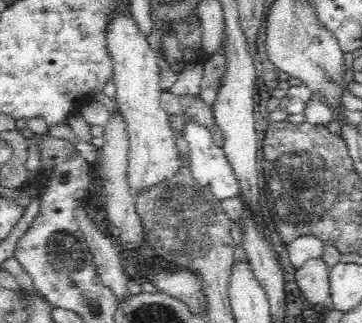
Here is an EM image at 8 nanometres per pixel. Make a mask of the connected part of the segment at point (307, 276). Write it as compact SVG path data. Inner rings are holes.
M321 258L309 259L296 272L296 282L305 299L317 306L329 302L332 266Z

